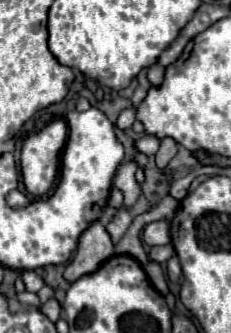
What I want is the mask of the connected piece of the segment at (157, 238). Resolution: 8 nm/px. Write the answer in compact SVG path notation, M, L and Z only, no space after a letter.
M166 221L148 223L142 233L144 243L148 245L168 245L170 243L170 225Z

